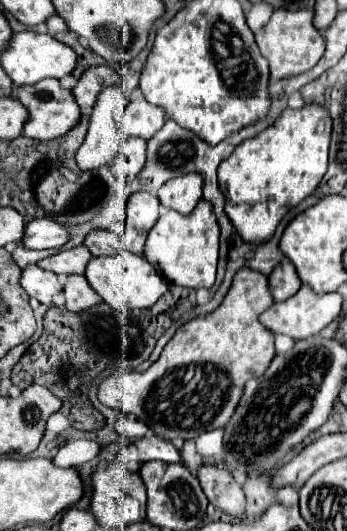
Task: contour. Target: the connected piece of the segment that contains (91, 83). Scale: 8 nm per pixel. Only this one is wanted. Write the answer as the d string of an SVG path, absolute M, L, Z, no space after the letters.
M89 66L85 68L77 86L71 92L77 104L83 108L83 112L89 112L89 108L95 104L99 90L107 84L121 84L125 88L123 78L111 66Z

